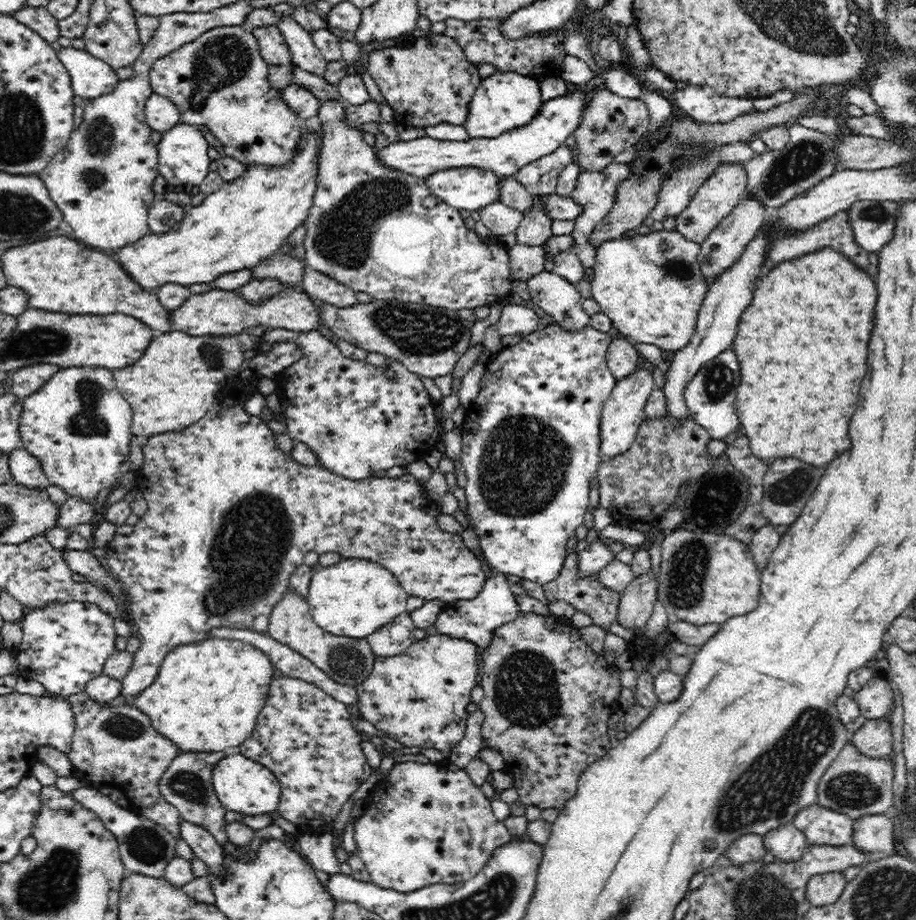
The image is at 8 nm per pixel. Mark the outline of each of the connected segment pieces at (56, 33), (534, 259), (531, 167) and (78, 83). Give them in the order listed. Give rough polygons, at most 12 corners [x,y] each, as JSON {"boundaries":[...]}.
{"boundaries":[[[24,6],[12,17],[47,43],[60,38],[59,21],[46,7]],[[544,246],[508,249],[514,280],[544,272]],[[562,145],[523,166],[516,179],[534,195],[556,192],[558,175],[575,161]],[[85,49],[56,52],[84,100],[110,94],[115,69]]]}

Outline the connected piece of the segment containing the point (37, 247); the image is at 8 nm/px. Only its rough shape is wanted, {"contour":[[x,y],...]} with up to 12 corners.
{"contour":[[56,236],[2,256],[30,309],[124,312],[169,311],[110,256]]}

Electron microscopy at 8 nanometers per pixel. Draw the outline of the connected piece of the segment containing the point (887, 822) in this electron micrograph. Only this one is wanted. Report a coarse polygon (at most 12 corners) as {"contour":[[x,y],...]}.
{"contour":[[883,814],[853,819],[852,845],[892,855],[894,829]]}

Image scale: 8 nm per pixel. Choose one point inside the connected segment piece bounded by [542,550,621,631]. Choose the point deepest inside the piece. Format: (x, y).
(585, 593)

